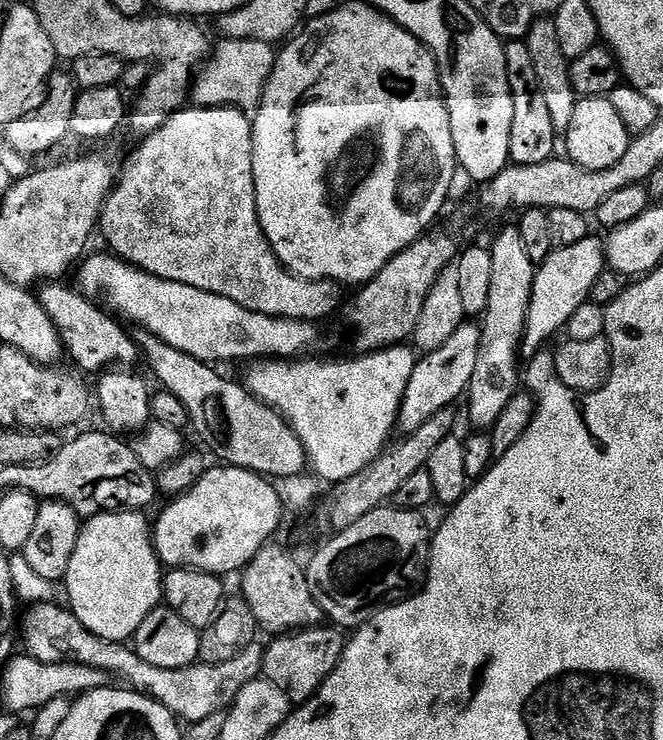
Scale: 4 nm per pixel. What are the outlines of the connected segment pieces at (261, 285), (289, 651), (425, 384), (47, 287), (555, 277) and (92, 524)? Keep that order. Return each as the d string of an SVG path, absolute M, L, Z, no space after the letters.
M185 106L179 112L169 118L168 121L158 130L154 130L148 136L143 137L139 141L140 144L128 156L128 161L124 164L124 169L121 167L118 172L118 179L113 187L107 200L104 201L104 208L100 211L100 223L98 225L99 235L104 235L104 240L109 244L111 251L119 256L126 264L132 265L134 268L141 268L144 272L149 272L152 276L157 276L163 280L170 282L182 282L186 286L194 286L198 290L206 290L210 294L222 294L222 298L230 298L230 302L238 302L238 306L246 306L246 310L254 310L258 314L268 314L270 316L277 316L278 318L288 318L290 320L310 320L313 322L321 322L327 316L332 316L336 311L341 311L342 300L340 304L340 292L342 292L341 285L332 283L331 280L304 280L301 276L295 276L292 272L285 268L284 263L279 260L274 254L274 250L270 246L270 242L266 238L266 234L262 230L262 226L258 222L258 210L256 209L256 195L254 194L254 166L252 165L252 121L245 113L238 108L197 108L195 106Z
M309 626L275 637L271 641L272 645L264 648L263 679L274 682L274 686L278 686L278 690L282 690L282 694L286 694L292 702L311 700L326 678L330 678L330 674L336 670L344 653L346 636L339 627L315 627Z
M465 322L450 334L450 339L438 350L423 353L414 366L414 374L410 374L410 382L406 382L406 394L400 403L400 413L396 415L396 423L401 433L407 434L418 430L422 422L430 422L434 414L443 408L452 408L455 400L467 393L470 378L474 378L474 365L478 362L478 346L480 345L480 326L476 322Z
M64 282L45 283L39 289L38 299L40 307L57 328L67 359L72 359L71 363L81 373L100 374L113 366L132 366L138 360L138 349L133 335L130 332L128 334L124 330L125 325L115 315L105 311L97 301L88 299L79 291L71 292Z
M589 236L577 245L553 249L541 265L537 267L534 290L527 310L525 333L520 348L521 355L530 358L541 351L559 329L567 327L571 314L579 306L589 301L588 296L595 279L606 270L607 256L603 239Z
M140 510L123 512L103 512L97 516L87 517L78 534L78 546L74 546L74 555L66 570L62 587L68 591L67 607L82 622L90 634L107 640L128 642L133 639L142 626L146 614L161 607L164 594L164 572L156 546L152 543L153 529L150 520Z

